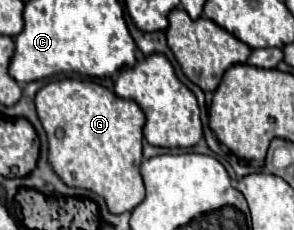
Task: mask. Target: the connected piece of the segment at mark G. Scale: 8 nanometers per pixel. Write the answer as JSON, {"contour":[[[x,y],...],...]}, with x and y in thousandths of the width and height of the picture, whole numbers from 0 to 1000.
{"contour":[[[221,335],[201,352],[167,352],[153,378],[139,378],[126,396],[119,457],[167,604],[167,709],[180,743],[221,787],[221,804],[323,830],[364,874],[378,926],[446,917],[493,865],[493,804],[473,752],[473,717],[486,700],[480,622],[486,622],[493,500],[459,439],[412,430],[323,352]]]}

